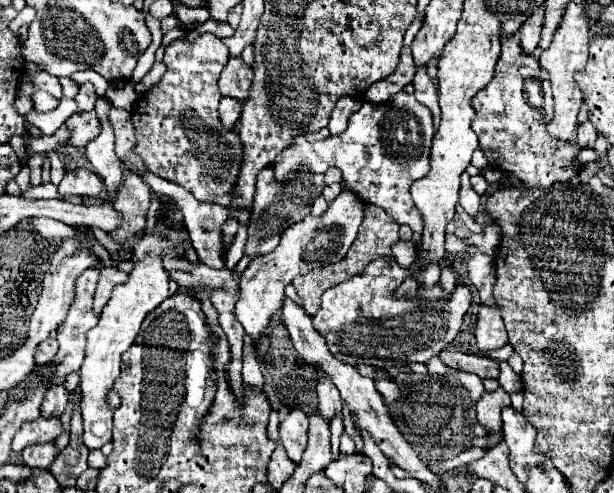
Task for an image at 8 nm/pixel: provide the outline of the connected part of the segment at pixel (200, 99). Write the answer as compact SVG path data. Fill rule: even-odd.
M203 33L195 41L175 39L165 49L165 75L153 89L141 95L131 113L137 135L133 153L143 159L145 167L185 187L197 199L217 199L223 207L229 203L229 187L233 187L237 167L241 165L241 141L233 131L221 127L217 113L221 101L217 81L227 59L227 47L213 33Z

